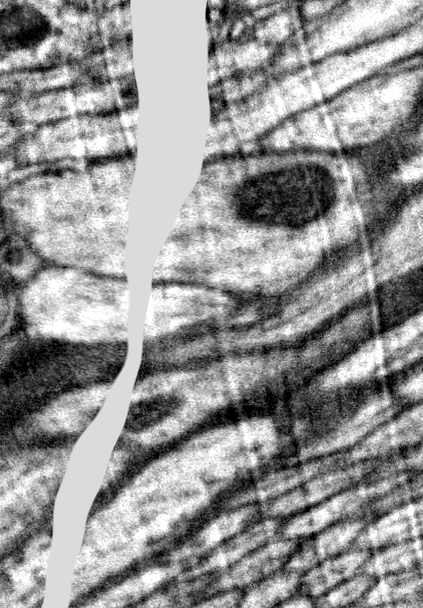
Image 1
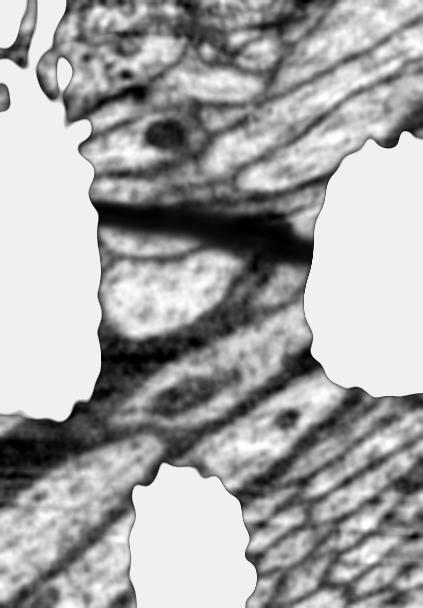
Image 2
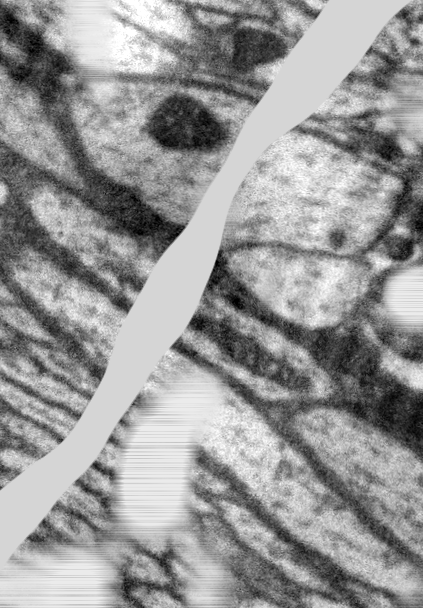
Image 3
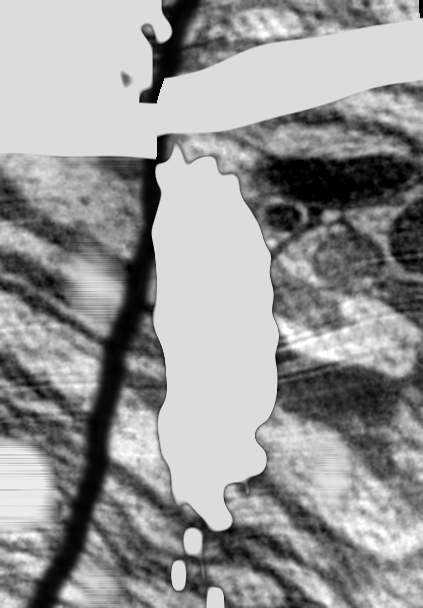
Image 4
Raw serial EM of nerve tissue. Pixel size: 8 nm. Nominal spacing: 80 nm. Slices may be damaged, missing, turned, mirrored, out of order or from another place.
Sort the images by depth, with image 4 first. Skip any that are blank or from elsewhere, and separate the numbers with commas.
4, 3, 2, 1

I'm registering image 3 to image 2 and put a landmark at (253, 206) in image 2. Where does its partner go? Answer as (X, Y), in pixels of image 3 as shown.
(188, 89)

